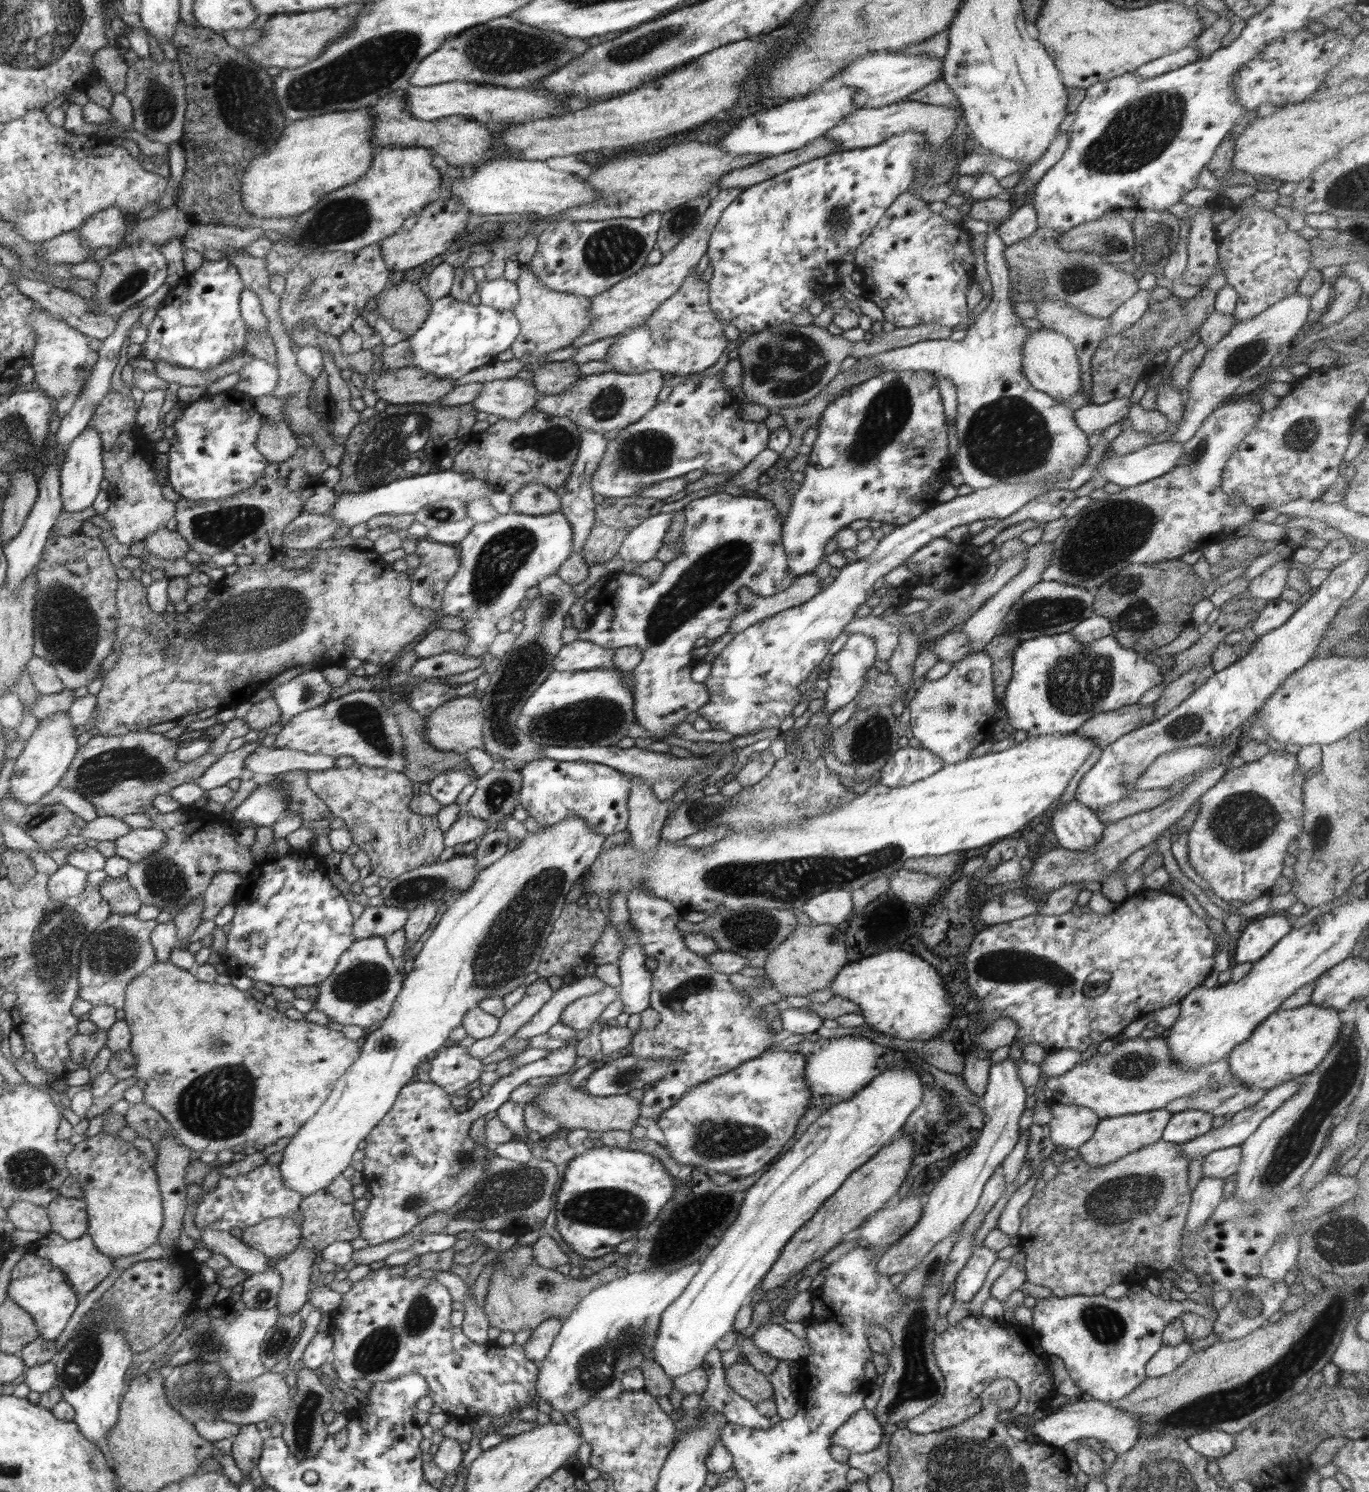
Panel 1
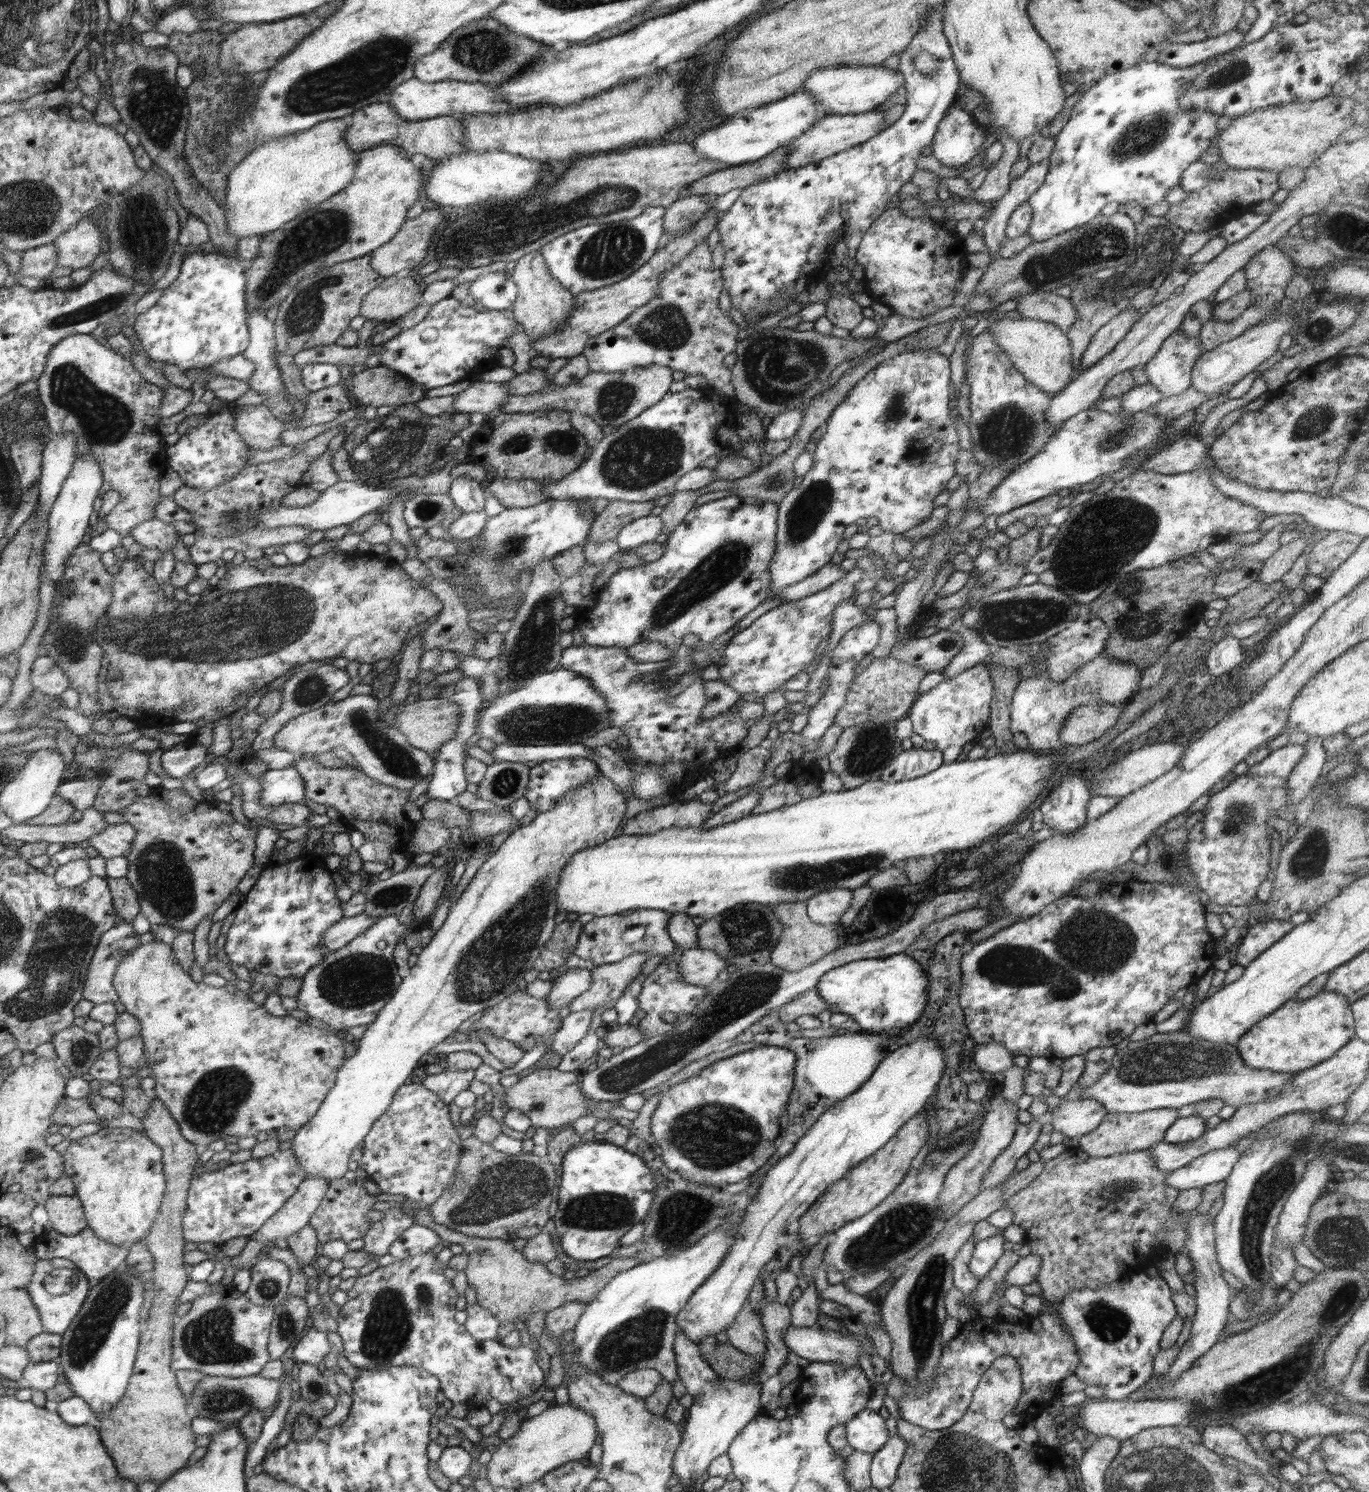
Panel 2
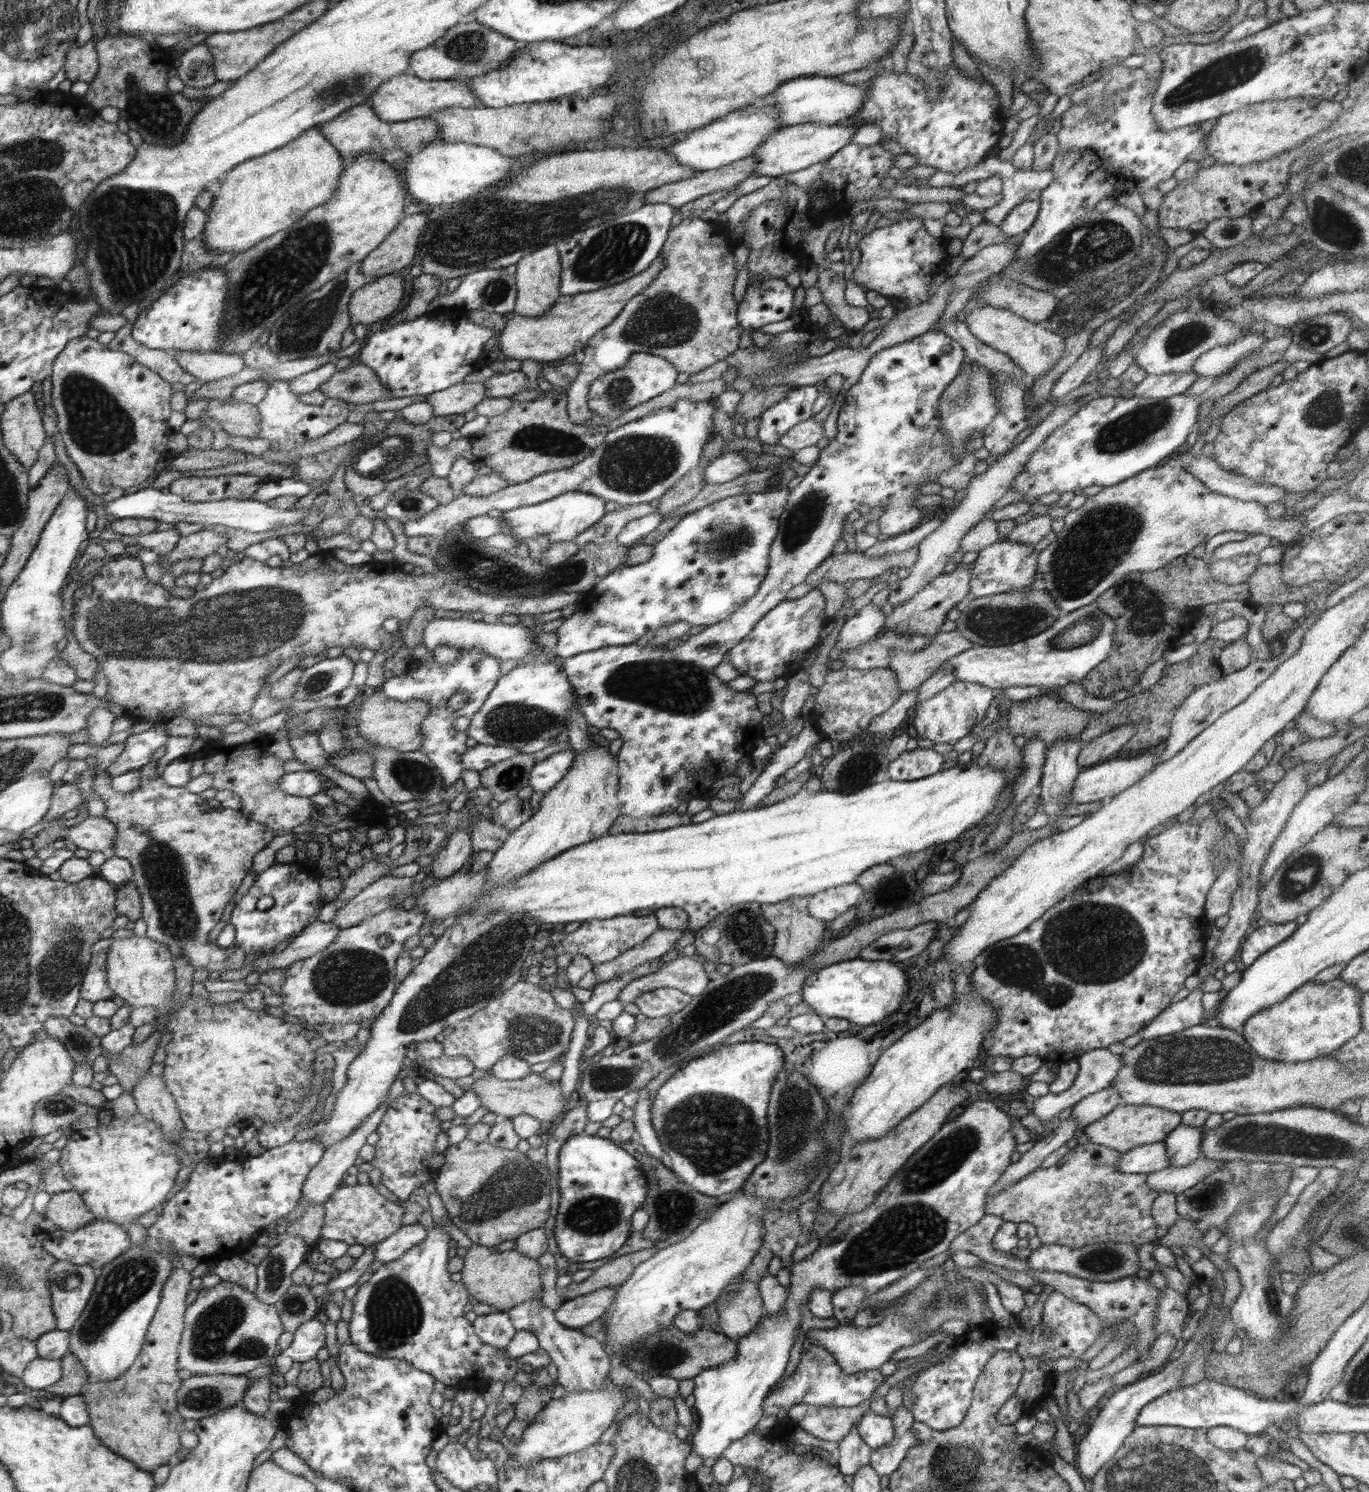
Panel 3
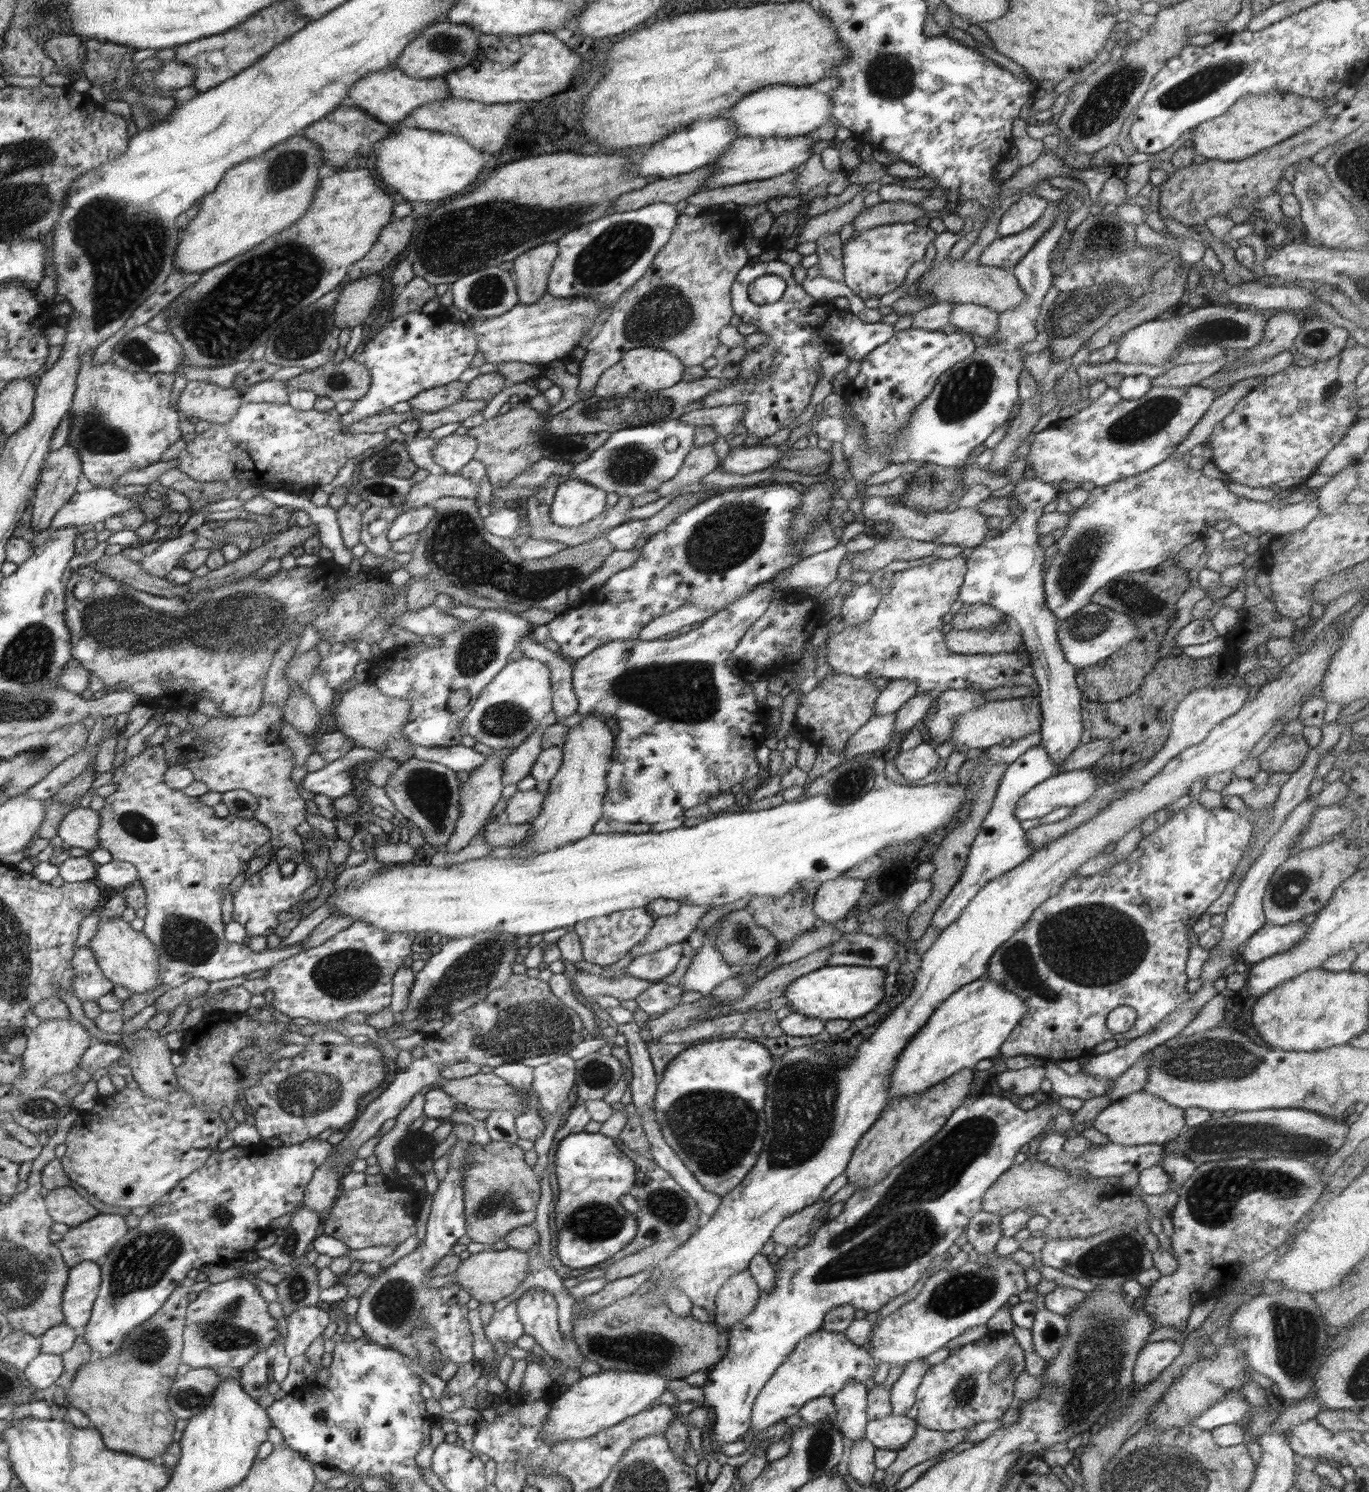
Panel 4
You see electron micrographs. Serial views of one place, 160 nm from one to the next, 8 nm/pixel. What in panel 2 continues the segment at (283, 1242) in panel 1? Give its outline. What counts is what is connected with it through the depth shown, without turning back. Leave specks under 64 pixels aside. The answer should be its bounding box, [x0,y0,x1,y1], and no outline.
[250,1176,330,1244]

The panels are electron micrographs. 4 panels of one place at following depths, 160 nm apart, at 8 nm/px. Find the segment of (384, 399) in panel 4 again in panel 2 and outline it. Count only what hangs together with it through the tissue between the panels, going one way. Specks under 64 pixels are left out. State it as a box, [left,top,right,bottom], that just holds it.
[376,296,516,390]

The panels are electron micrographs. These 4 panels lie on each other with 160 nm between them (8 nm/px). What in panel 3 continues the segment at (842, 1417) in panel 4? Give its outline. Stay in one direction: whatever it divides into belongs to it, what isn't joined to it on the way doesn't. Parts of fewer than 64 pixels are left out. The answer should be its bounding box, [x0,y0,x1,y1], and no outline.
[837,1422,873,1476]

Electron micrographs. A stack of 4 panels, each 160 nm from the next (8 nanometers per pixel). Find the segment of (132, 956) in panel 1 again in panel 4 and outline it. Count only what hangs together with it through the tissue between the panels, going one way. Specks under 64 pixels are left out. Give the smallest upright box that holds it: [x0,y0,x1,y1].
[72,948,113,1001]

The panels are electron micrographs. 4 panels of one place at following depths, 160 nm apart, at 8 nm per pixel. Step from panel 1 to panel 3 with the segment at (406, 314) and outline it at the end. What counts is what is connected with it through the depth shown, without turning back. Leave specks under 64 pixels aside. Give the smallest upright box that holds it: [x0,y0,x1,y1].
[349,275,406,324]

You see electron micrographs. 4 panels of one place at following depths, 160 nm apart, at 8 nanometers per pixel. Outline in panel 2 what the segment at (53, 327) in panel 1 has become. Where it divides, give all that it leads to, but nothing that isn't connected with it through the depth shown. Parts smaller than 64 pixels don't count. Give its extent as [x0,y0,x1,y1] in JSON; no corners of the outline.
[35,334,166,538]

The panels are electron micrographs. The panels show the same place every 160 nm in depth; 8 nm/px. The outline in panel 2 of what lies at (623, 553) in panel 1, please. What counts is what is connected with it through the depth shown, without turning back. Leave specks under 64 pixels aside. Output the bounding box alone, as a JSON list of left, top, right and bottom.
[616,515,665,552]

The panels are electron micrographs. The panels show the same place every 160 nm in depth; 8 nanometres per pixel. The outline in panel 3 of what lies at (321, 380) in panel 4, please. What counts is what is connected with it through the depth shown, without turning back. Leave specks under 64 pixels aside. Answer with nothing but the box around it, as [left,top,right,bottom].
[320,363,392,405]

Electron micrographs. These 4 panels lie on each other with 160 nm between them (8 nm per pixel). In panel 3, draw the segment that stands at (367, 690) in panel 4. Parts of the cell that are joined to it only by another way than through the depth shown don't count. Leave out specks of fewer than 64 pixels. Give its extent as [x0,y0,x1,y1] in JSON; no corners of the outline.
[356,691,431,752]

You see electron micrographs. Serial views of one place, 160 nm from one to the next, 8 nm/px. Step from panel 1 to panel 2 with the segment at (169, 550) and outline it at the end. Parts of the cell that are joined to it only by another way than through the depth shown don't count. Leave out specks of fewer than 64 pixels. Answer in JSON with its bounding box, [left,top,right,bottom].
[130,519,179,550]

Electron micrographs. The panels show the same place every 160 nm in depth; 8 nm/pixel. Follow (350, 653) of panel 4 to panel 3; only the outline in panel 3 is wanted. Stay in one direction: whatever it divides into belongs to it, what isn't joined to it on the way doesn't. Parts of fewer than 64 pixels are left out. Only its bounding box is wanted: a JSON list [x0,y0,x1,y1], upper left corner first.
[293,655,354,700]

